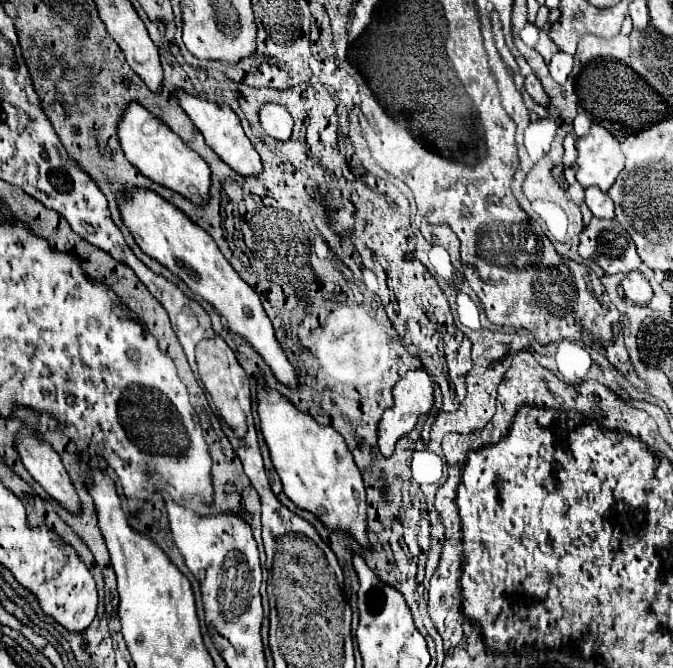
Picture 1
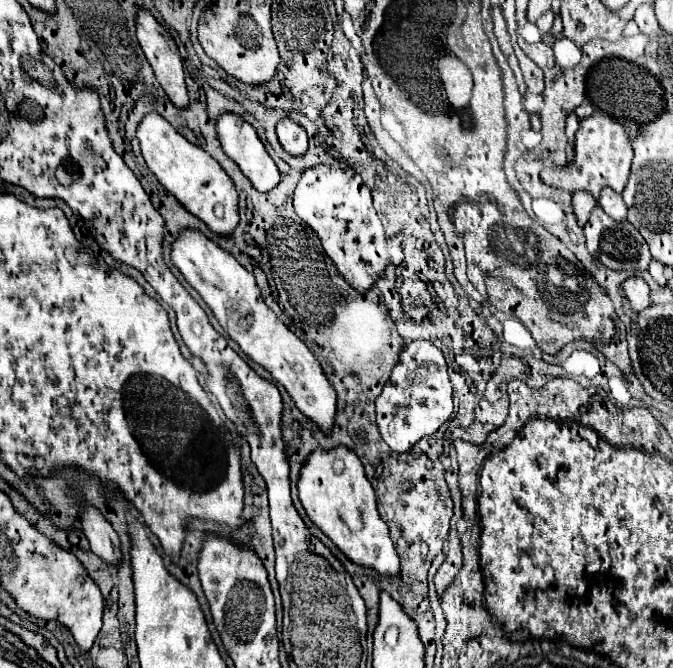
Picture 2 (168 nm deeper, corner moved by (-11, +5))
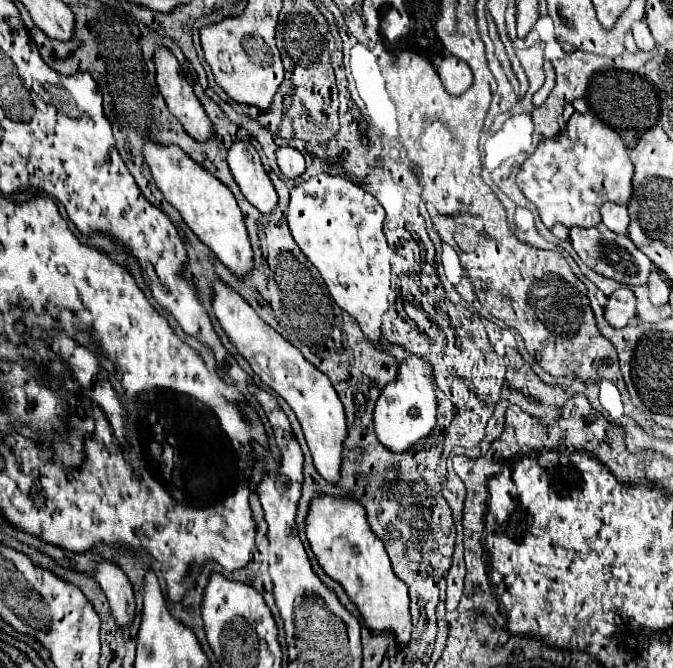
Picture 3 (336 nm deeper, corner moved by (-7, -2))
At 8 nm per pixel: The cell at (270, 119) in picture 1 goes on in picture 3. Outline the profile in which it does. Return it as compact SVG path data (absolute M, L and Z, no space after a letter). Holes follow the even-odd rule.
M278 147L276 157L278 157L278 167L282 175L288 179L296 179L306 171L304 155L292 147Z

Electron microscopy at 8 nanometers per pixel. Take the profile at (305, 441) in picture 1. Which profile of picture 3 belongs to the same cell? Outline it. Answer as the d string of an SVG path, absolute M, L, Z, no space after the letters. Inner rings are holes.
M316 497L306 517L306 537L324 573L338 581L358 607L364 625L376 635L392 633L398 641L398 649L404 649L412 639L408 587L394 575L382 541L366 521L364 507L356 499Z

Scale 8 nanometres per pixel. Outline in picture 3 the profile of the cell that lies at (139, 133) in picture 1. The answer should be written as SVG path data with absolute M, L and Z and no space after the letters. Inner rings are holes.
M146 143L144 159L152 171L158 189L180 211L184 223L192 229L192 233L214 251L214 255L232 271L234 277L242 281L246 273L250 273L254 267L254 255L242 211L232 191L224 183L220 183L210 171L196 165L176 145L162 147L156 143Z

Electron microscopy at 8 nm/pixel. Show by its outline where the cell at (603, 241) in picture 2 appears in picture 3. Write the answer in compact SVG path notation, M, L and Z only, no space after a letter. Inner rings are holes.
M604 223L590 227L590 229L572 227L570 229L570 243L572 243L574 251L578 253L578 257L596 273L600 273L608 279L614 279L618 283L624 283L624 285L646 285L648 283L648 277L652 271L650 259L632 243L630 237L616 235Z

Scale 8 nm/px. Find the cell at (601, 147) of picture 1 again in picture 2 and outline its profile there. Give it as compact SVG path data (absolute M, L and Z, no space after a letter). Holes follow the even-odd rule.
M596 112L590 118L580 120L580 128L576 132L574 164L568 166L568 170L558 170L558 168L542 170L542 180L560 186L568 192L588 190L594 196L598 196L604 186L610 186L614 192L622 192L630 174L630 164L632 164L632 146L624 128L606 114Z

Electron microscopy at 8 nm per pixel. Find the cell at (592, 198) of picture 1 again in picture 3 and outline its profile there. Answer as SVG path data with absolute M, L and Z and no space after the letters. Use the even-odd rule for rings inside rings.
M604 203L602 209L602 223L608 225L614 233L618 235L628 235L628 225L630 225L630 217L628 217L628 209L624 205L616 205L616 203Z

